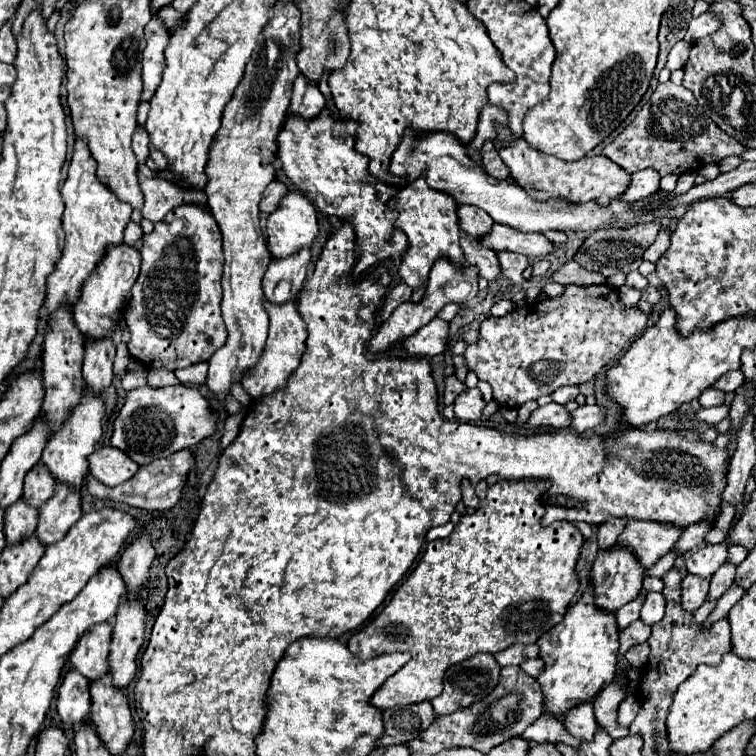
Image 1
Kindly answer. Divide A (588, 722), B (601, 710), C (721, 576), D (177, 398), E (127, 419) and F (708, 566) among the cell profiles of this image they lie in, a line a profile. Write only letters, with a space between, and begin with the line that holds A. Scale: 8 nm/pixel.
A
B
C
D E
F

